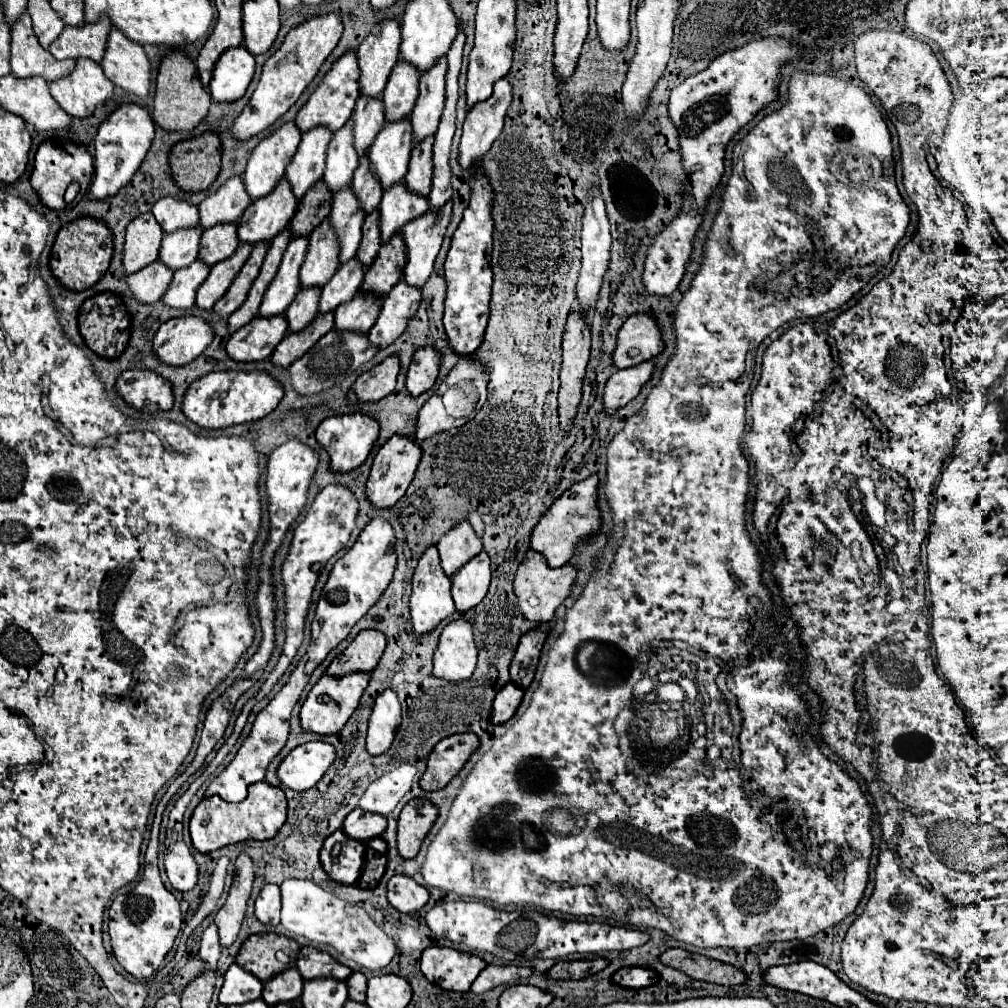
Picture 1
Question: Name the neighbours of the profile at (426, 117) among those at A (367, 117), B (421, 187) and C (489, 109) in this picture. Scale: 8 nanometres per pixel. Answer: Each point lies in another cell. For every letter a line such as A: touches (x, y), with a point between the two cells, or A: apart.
A: apart
B: touches (423, 138)
C: apart

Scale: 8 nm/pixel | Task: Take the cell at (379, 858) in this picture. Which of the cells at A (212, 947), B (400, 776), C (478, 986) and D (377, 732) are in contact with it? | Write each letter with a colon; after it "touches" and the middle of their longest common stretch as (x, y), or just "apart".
A: apart
B: apart
C: apart
D: apart

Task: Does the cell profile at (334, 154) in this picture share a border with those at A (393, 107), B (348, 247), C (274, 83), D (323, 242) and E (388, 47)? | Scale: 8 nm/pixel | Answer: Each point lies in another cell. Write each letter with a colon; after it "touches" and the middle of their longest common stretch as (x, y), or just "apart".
A: apart
B: touches (341, 188)
C: apart
D: apart
E: apart

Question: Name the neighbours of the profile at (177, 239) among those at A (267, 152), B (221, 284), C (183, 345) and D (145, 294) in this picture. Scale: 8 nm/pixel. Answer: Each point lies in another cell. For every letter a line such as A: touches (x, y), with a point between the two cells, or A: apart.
A: apart
B: apart
C: apart
D: touches (165, 264)

